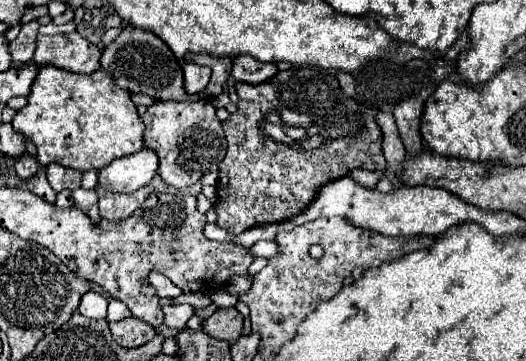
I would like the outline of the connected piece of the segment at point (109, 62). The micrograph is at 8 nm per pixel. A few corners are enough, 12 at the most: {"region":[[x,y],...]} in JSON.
{"region":[[126,26],[100,66],[120,88],[154,100],[222,94],[232,58],[212,58],[212,80],[184,90],[172,50],[154,34]]}

